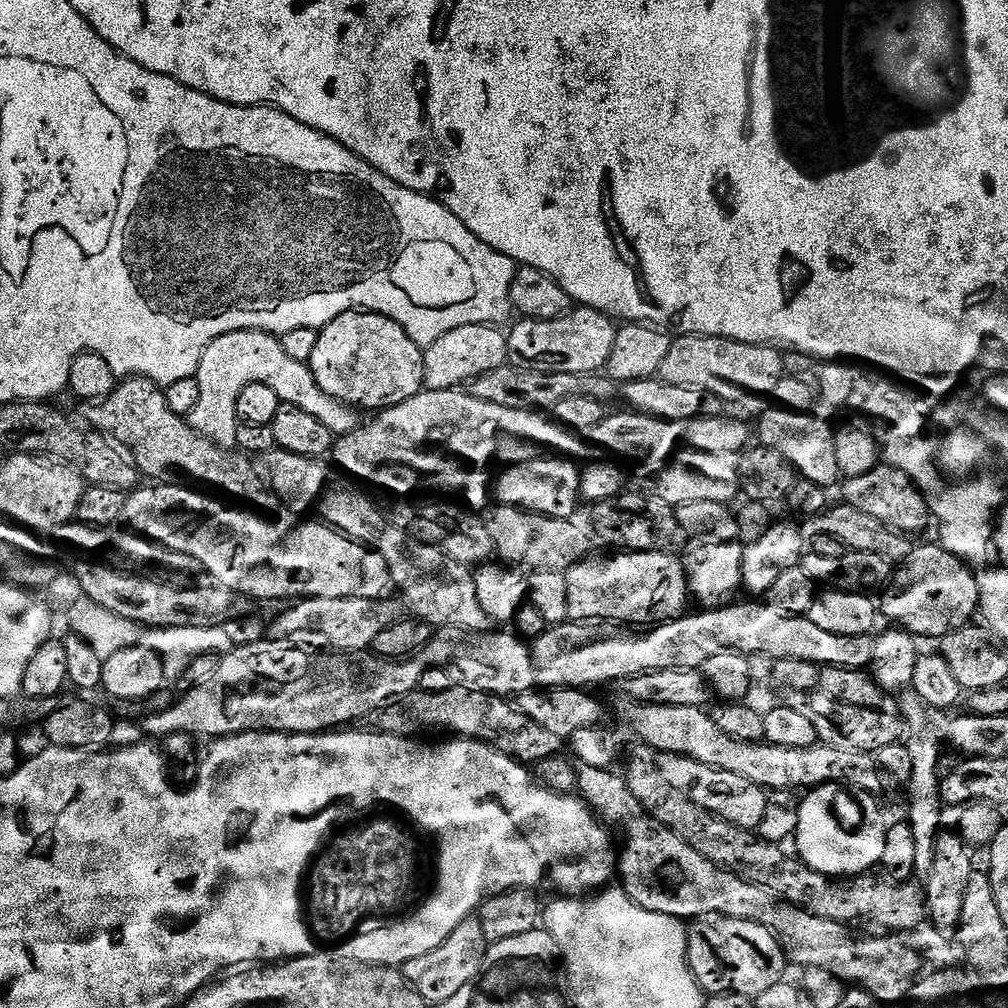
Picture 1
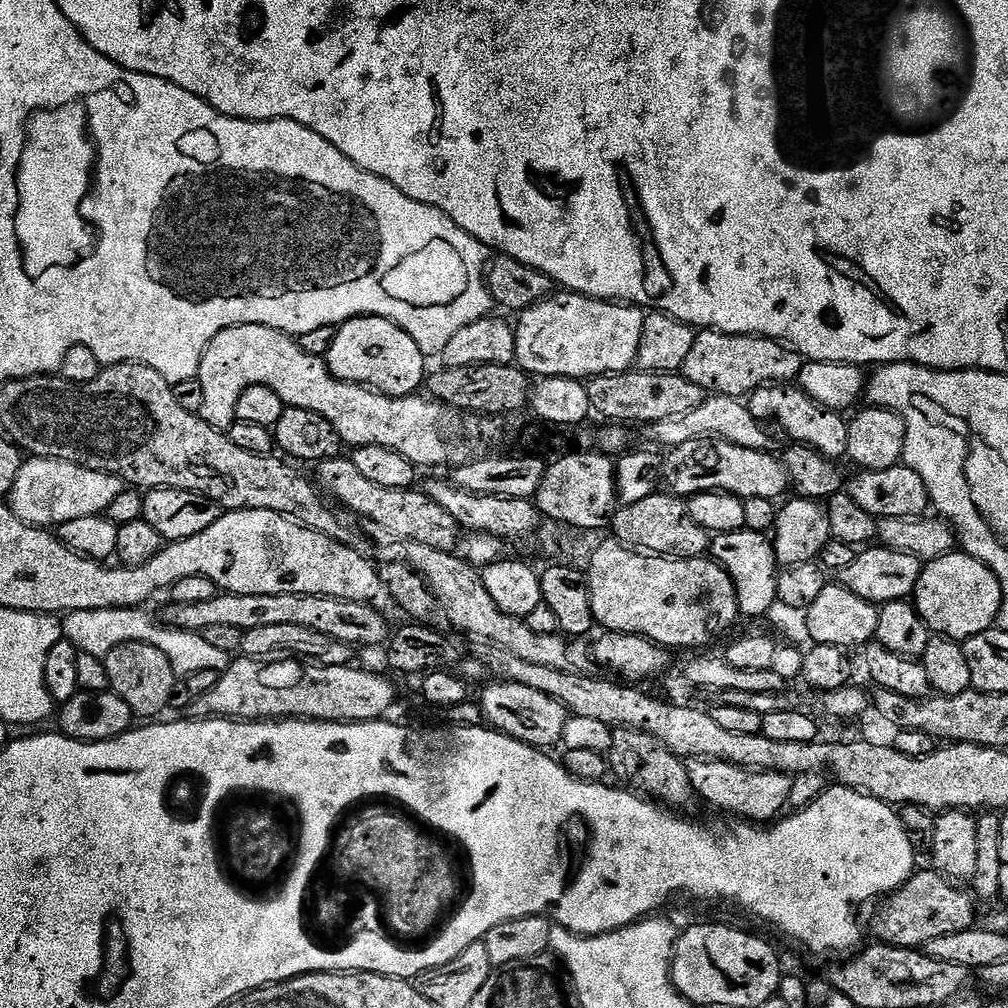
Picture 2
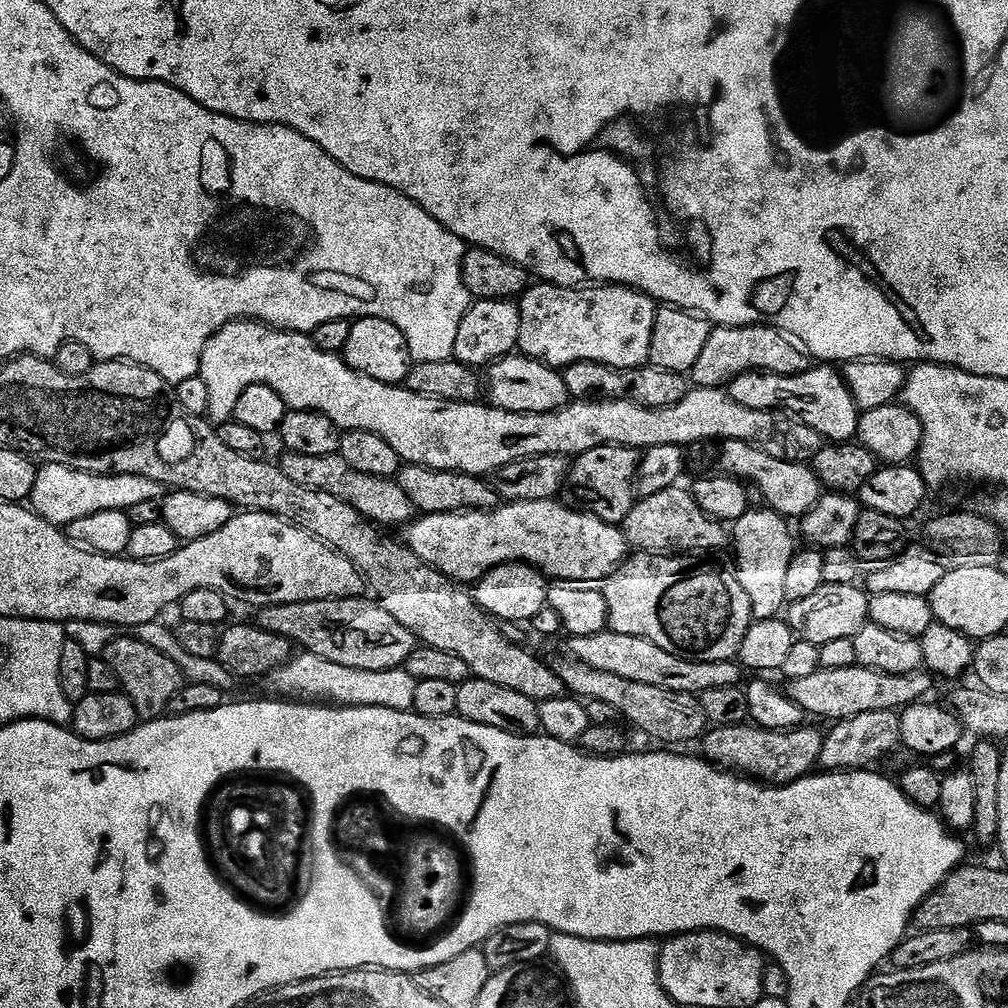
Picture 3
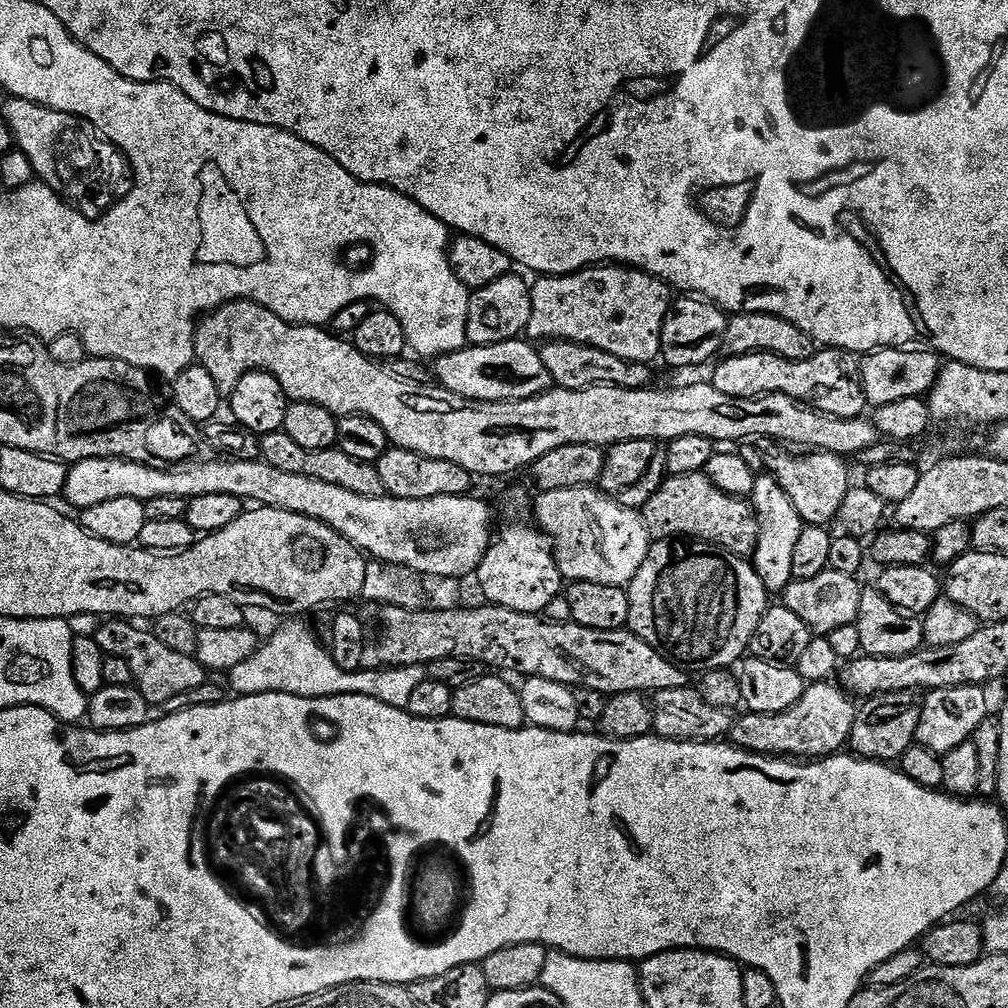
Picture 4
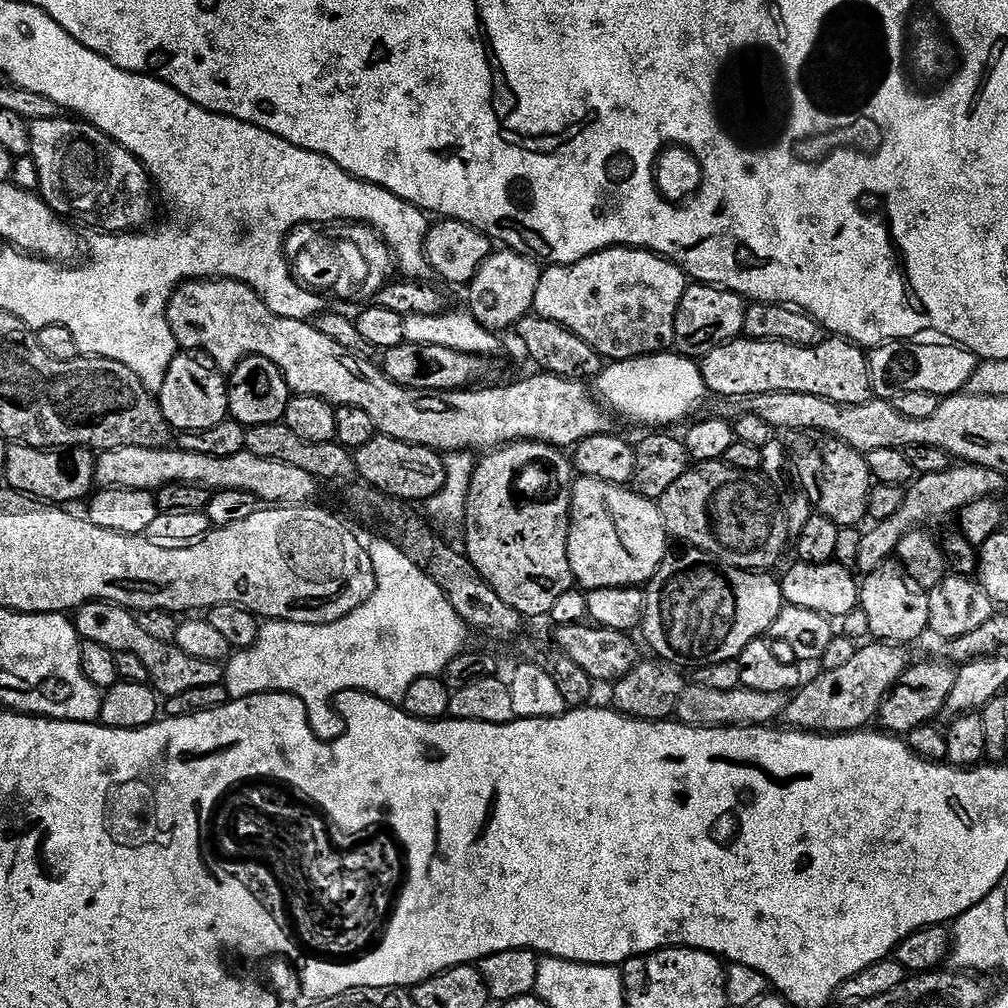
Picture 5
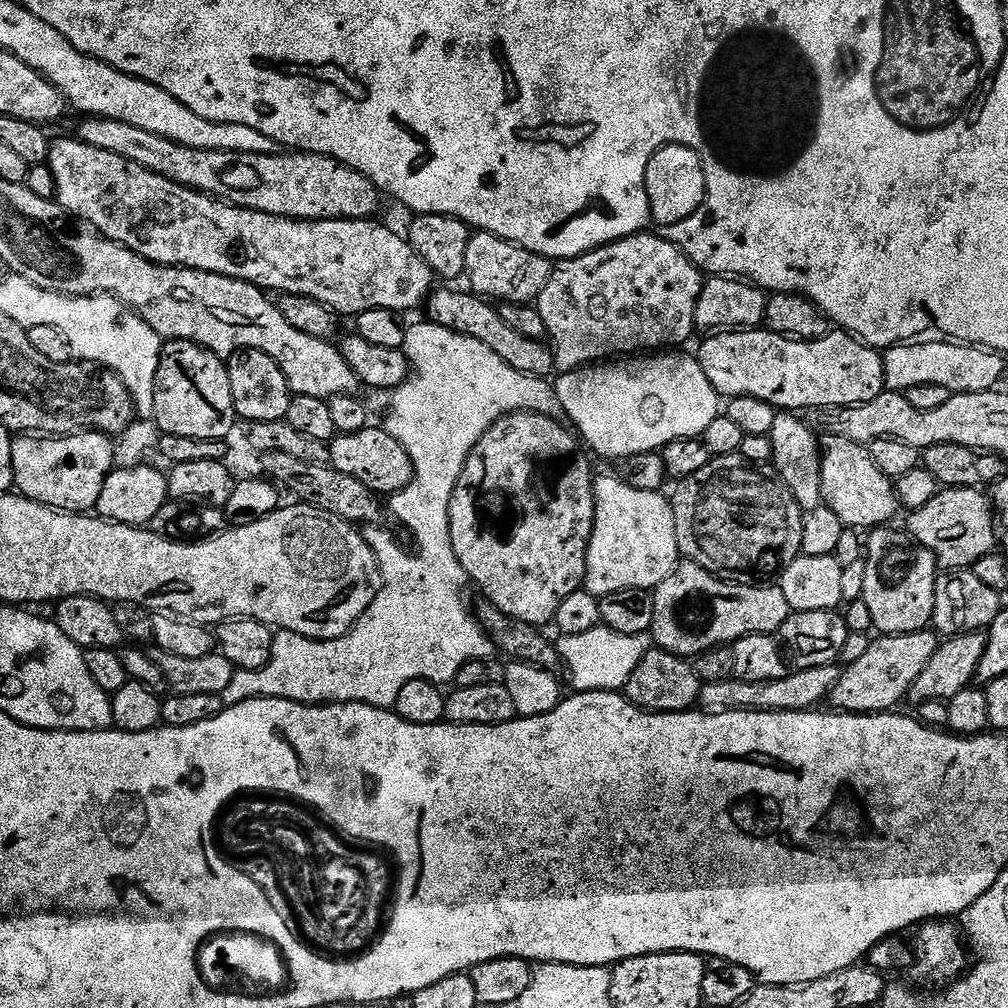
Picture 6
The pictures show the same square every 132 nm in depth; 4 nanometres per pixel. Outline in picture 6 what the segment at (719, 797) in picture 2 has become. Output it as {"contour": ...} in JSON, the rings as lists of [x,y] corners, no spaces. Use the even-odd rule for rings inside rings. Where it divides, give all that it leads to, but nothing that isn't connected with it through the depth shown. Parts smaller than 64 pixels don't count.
{"contour":[[[935,631],[911,632],[905,636],[877,635],[866,655],[841,671],[830,695],[830,704],[837,712],[850,712],[853,716],[870,716],[874,712],[891,712],[896,703],[907,697],[918,682],[918,674],[926,670],[926,662],[934,658],[938,636]]]}

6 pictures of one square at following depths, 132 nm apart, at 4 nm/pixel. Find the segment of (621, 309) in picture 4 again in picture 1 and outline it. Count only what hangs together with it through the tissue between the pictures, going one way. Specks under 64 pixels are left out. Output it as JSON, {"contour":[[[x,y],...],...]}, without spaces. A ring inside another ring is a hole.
{"contour":[[[583,306],[573,307],[564,316],[553,320],[520,318],[517,321],[512,332],[507,333],[509,361],[521,368],[547,373],[599,373],[608,363],[618,331],[613,317]]]}

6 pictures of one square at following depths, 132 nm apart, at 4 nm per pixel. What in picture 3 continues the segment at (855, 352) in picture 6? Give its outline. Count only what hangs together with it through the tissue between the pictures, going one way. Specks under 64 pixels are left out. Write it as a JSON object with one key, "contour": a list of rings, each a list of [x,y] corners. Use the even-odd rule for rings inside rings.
{"contour":[[[813,366],[807,372],[797,376],[779,376],[773,372],[747,372],[744,376],[734,378],[727,385],[726,391],[738,406],[750,406],[750,410],[776,410],[781,404],[789,408],[794,415],[800,416],[800,424],[813,428],[828,442],[848,442],[855,437],[858,430],[861,411],[857,408],[850,394],[843,375],[832,366]]]}

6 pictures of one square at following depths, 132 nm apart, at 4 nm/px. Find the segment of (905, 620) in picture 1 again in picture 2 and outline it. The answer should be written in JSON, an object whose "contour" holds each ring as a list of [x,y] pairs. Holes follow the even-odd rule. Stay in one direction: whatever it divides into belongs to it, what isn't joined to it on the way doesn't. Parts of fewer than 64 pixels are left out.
{"contour":[[[953,550],[921,567],[914,603],[920,617],[937,637],[963,642],[997,623],[1002,586],[981,560],[963,550]]]}

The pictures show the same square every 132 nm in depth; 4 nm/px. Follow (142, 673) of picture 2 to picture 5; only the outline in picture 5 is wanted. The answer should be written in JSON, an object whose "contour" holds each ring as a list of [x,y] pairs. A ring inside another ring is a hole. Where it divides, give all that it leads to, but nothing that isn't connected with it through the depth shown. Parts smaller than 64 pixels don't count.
{"contour":[[[91,600],[75,609],[74,623],[81,641],[98,642],[98,646],[106,646],[106,650],[114,653],[136,655],[146,665],[148,684],[155,688],[161,697],[186,694],[186,690],[198,690],[198,686],[210,686],[223,681],[224,670],[217,661],[190,658],[190,654],[182,654],[182,650],[177,648],[175,643],[158,642],[158,638],[142,630],[137,613],[123,608],[120,604],[109,604],[107,600]]]}

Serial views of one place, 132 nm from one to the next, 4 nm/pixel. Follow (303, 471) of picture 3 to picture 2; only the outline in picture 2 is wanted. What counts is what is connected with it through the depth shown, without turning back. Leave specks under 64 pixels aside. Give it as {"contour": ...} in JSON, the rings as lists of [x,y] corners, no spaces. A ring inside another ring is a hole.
{"contour":[[[341,454],[335,456],[333,460],[319,461],[320,468],[319,483],[334,496],[337,496],[342,503],[346,504],[352,511],[366,516],[366,520],[381,524],[389,532],[405,541],[413,540],[422,542],[422,546],[434,546],[445,550],[452,550],[459,545],[462,539],[462,529],[458,523],[445,508],[438,506],[428,497],[427,491],[394,490],[386,486],[378,486],[370,482],[358,471],[358,466],[347,455]]]}

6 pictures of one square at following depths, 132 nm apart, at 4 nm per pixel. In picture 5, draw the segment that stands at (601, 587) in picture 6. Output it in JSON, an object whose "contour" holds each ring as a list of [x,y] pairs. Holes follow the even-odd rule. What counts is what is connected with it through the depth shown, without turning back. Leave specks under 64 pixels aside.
{"contour":[[[580,476],[572,485],[572,515],[568,525],[568,553],[575,583],[581,589],[606,586],[644,586],[660,569],[664,557],[669,555],[670,537],[664,529],[664,519],[657,501],[639,496],[631,487],[598,482],[598,478]]]}

